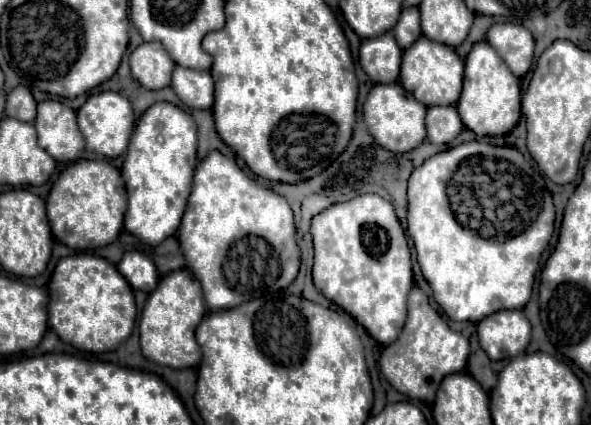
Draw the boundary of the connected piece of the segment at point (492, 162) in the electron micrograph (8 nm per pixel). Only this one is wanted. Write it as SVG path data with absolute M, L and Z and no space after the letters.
M477 141L461 143L429 157L409 179L407 231L413 237L417 263L433 289L435 301L453 321L479 323L479 319L501 309L523 309L531 299L535 271L553 235L553 223L551 193L543 177L515 147L495 147Z

